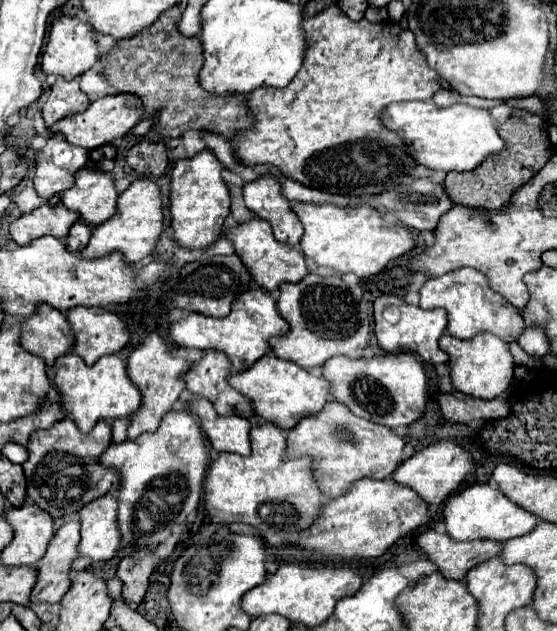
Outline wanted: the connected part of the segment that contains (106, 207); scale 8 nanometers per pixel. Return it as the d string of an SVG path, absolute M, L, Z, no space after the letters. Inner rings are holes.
M82 168L76 174L76 182L62 194L62 202L68 210L80 212L82 220L90 226L106 222L116 212L118 192L114 176L110 172Z

